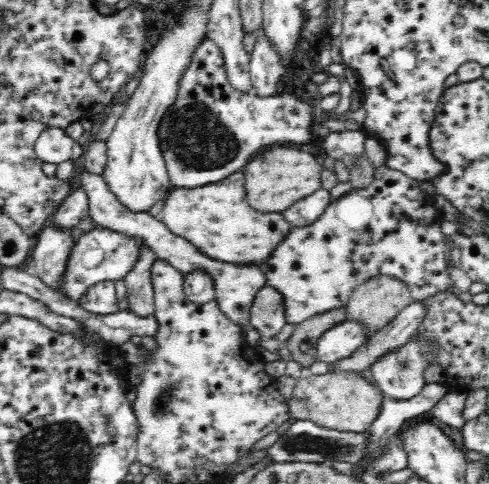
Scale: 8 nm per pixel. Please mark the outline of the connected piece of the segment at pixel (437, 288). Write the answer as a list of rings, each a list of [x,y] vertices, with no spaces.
[[[388,166],[374,168],[374,178],[368,186],[332,199],[313,224],[291,229],[262,266],[266,285],[278,289],[284,297],[288,324],[297,325],[317,314],[345,307],[357,286],[378,276],[402,281],[414,301],[422,301],[460,285],[458,279],[447,272],[448,252],[446,237],[441,230],[442,212],[436,210],[433,198],[422,190],[419,182]]]

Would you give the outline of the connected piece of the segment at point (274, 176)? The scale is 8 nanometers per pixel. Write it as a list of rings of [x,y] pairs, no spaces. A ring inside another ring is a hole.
[[[282,146],[254,156],[242,170],[246,178],[246,198],[250,206],[262,212],[282,213],[288,206],[293,206],[296,200],[310,196],[321,188],[321,165],[316,148],[312,148],[312,152],[302,152]],[[314,158],[318,158],[318,164]]]

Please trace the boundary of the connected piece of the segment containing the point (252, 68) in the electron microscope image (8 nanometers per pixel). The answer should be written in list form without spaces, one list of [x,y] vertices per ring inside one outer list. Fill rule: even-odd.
[[[260,24],[258,30],[254,30],[256,36],[256,44],[254,44],[254,50],[251,54],[251,61],[249,62],[249,71],[253,82],[253,93],[258,96],[270,96],[279,94],[279,84],[281,78],[285,73],[285,66],[281,63],[281,56],[276,50],[276,47],[272,44],[272,41],[267,37],[263,25]]]

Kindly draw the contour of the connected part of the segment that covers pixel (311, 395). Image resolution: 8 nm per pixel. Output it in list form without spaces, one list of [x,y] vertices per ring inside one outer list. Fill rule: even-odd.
[[[336,371],[322,375],[306,372],[297,379],[288,406],[291,418],[310,420],[332,430],[365,433],[380,414],[383,400],[381,388],[362,378],[360,372]]]

